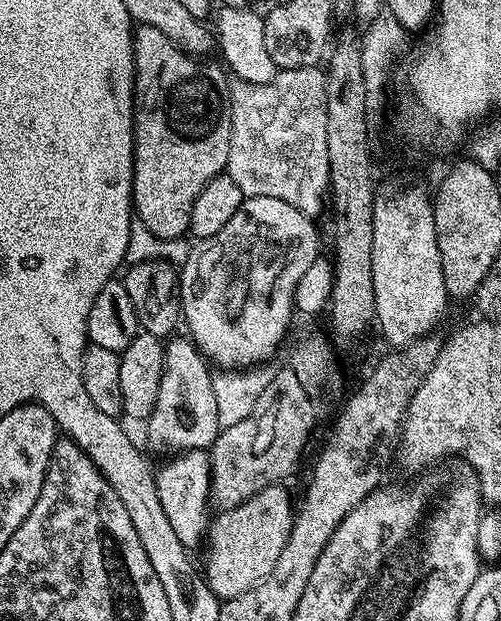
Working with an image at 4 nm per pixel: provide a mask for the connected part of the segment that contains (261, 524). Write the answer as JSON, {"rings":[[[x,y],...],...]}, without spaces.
{"rings":[[[280,483],[266,487],[246,503],[211,518],[206,534],[208,558],[204,565],[202,561],[202,576],[216,597],[229,601],[242,595],[242,591],[250,591],[250,587],[258,587],[278,563],[286,539],[290,539],[294,516],[294,497],[292,501],[284,487]]]}

